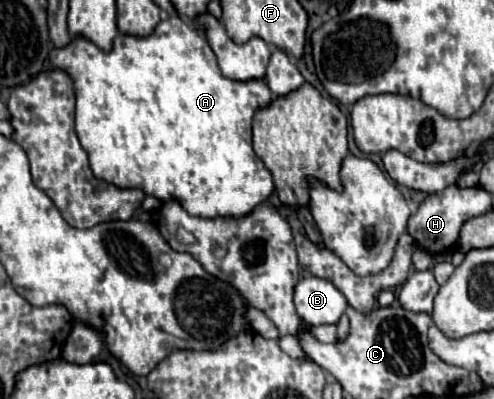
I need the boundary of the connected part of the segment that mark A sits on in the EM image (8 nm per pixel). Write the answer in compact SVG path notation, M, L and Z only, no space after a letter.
M171 16L169 20L161 22L155 32L147 38L135 38L135 36L117 36L113 50L109 54L101 52L93 42L85 40L85 38L75 38L71 40L69 46L65 48L57 48L51 52L51 62L57 68L63 68L75 82L75 94L77 94L77 110L75 110L75 130L79 136L81 146L87 150L89 154L89 164L93 174L99 180L105 182L113 182L117 188L141 188L145 194L155 196L163 202L167 200L177 200L191 216L201 216L201 218L243 218L249 212L253 212L255 206L259 206L263 200L267 200L273 194L273 180L269 176L269 172L265 170L263 162L255 156L253 152L253 140L251 140L251 120L253 114L257 112L257 108L267 108L273 102L273 94L269 90L269 86L259 80L249 80L249 82L235 82L229 80L221 74L219 64L217 64L217 56L213 54L211 46L207 44L207 40L199 34L199 30L191 28L185 20L181 20L179 16Z

